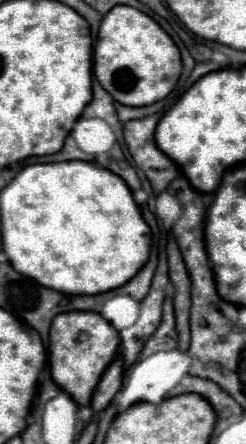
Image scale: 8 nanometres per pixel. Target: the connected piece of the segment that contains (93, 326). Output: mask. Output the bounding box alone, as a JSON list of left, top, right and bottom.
[49,311,119,407]

